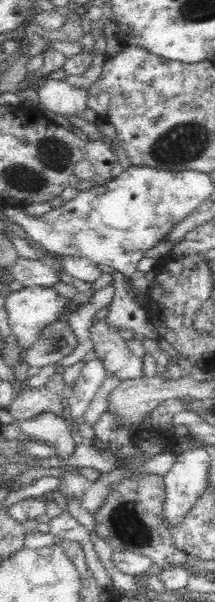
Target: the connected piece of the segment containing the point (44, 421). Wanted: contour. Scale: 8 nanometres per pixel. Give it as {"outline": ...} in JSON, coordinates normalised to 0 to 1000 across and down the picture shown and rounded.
{"outline":[[[209,688],[181,694],[74,701],[74,706],[93,711],[107,726],[214,733],[219,739],[242,739],[260,751],[256,759],[312,762],[353,746],[330,726],[344,708],[307,698],[307,691]]]}

